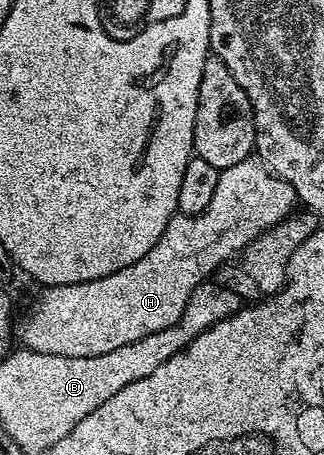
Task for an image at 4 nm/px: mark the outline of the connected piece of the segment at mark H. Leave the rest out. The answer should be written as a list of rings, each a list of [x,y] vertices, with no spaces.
[[[252,153],[237,165],[221,171],[219,185],[215,185],[215,197],[211,197],[211,205],[207,205],[203,213],[173,215],[151,253],[143,253],[135,265],[127,265],[127,269],[119,269],[95,281],[45,287],[25,319],[24,346],[31,351],[59,357],[99,357],[111,353],[111,349],[120,349],[122,345],[131,345],[151,333],[159,333],[159,329],[167,329],[167,325],[175,325],[187,309],[191,293],[208,280],[205,279],[208,275],[210,278],[220,267],[236,260],[249,243],[292,216],[293,206],[298,206],[298,203],[293,186],[275,175],[260,157]]]

